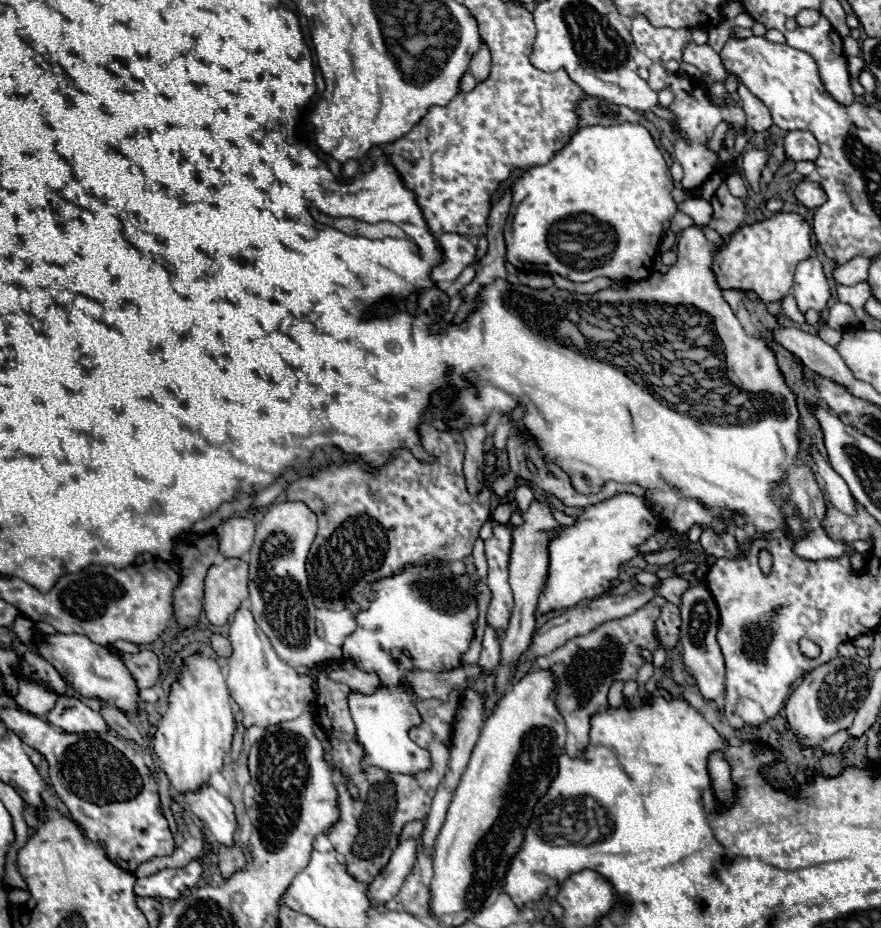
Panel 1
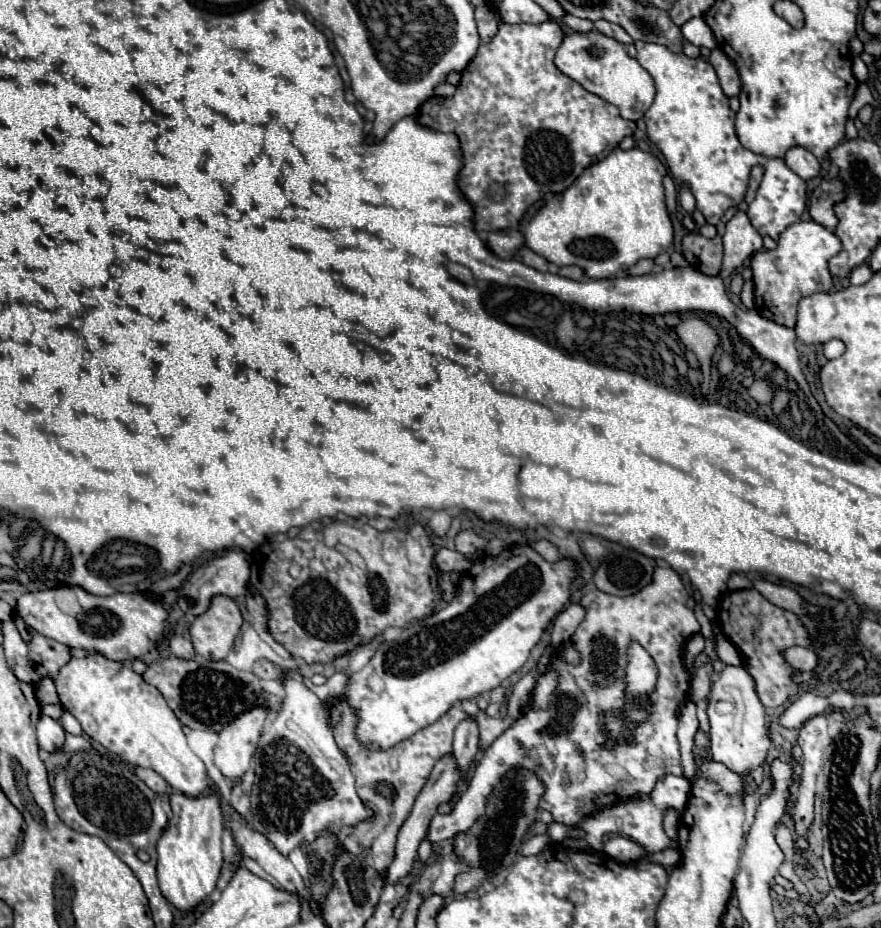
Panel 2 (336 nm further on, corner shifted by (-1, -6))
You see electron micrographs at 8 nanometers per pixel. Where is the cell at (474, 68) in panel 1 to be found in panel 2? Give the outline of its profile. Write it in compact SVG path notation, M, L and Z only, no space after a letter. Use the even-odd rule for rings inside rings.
M487 5L475 9L475 19L477 19L477 27L479 27L479 37L483 43L487 43L497 33L497 27L499 27L497 19Z

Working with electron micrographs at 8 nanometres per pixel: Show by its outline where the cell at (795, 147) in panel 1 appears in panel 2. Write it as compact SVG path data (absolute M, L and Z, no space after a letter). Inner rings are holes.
M793 147L785 155L785 163L793 173L797 173L801 179L813 179L819 175L819 161L813 153L809 153L803 147Z

